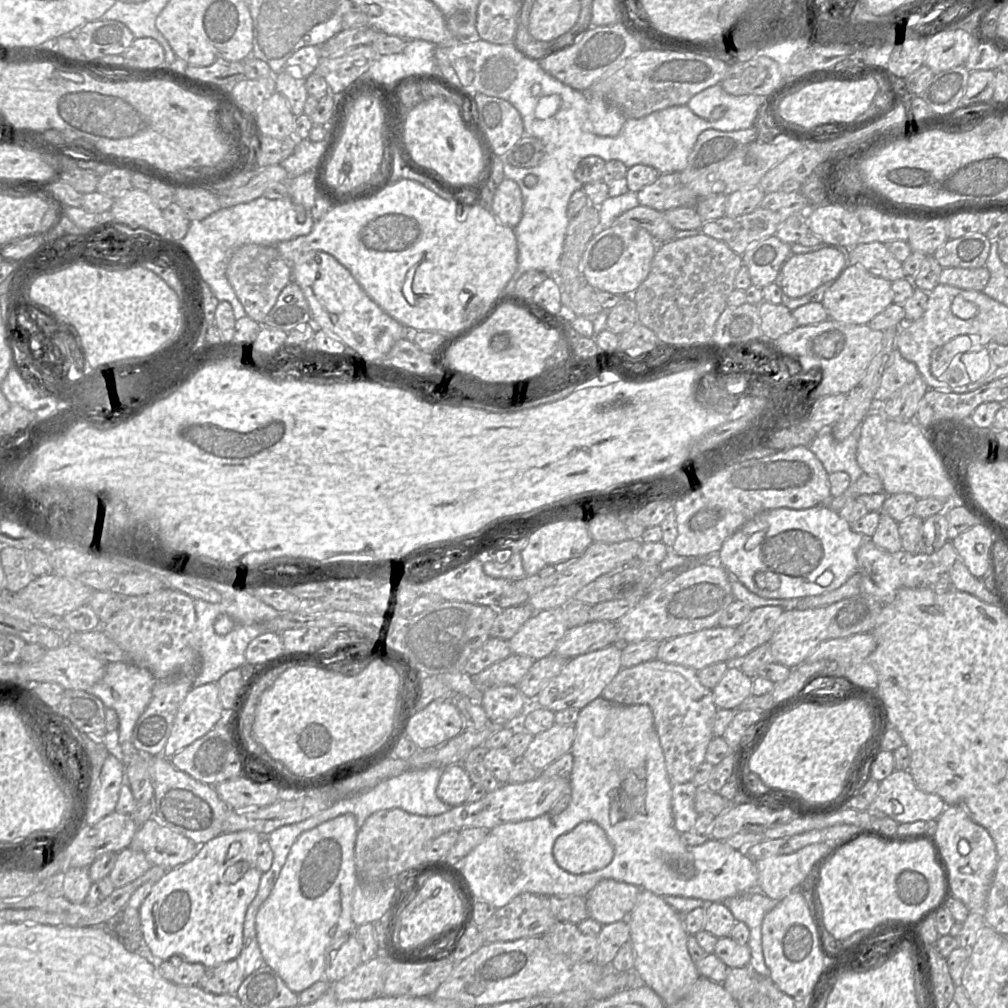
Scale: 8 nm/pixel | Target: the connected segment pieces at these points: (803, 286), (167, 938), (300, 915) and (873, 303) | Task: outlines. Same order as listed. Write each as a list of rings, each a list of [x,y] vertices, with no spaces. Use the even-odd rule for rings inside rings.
[[[828,246],[817,251],[794,254],[785,264],[781,263],[775,282],[790,298],[801,298],[814,291],[824,283],[835,280],[845,263],[844,254],[835,246]]]
[[[241,830],[222,833],[198,845],[198,852],[188,862],[168,869],[156,882],[139,908],[141,931],[147,955],[155,961],[168,961],[178,955],[190,963],[202,963],[206,968],[216,967],[235,960],[243,948],[244,921],[247,909],[258,893],[263,872],[255,866],[262,836],[256,831]],[[245,861],[250,867],[243,877],[234,884],[224,879],[228,867]]]
[[[352,813],[333,819],[303,832],[293,843],[271,894],[256,915],[256,935],[265,964],[297,994],[324,978],[325,951],[346,933],[354,933],[352,898],[358,875],[355,865],[355,841],[358,829]]]
[[[861,264],[849,265],[843,275],[825,292],[822,305],[828,318],[844,324],[868,324],[876,315],[893,303],[891,282],[873,275]]]

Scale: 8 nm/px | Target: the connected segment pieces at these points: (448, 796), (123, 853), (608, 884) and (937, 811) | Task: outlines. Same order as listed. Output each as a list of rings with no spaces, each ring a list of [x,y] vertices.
[[[454,763],[443,768],[436,793],[446,804],[457,806],[467,802],[472,785],[462,763]]]
[[[127,847],[117,853],[109,877],[115,888],[120,888],[142,876],[151,866],[143,852]]]
[[[603,879],[586,896],[588,916],[601,925],[625,920],[633,911],[640,891],[633,884]]]
[[[895,769],[879,784],[879,790],[870,809],[887,815],[898,823],[937,819],[946,807],[943,799],[917,787],[908,770]]]

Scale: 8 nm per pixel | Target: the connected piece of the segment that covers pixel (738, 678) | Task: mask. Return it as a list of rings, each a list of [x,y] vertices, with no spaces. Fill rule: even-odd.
[[[738,664],[730,667],[714,687],[713,698],[718,709],[737,710],[738,706],[752,695],[753,678],[746,675]]]

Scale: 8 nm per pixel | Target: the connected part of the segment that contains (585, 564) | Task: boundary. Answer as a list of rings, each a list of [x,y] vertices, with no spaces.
[[[627,539],[617,543],[593,541],[578,558],[547,566],[532,576],[525,574],[523,577],[523,589],[528,594],[528,600],[524,605],[528,605],[534,612],[564,607],[573,600],[574,595],[581,588],[599,576],[637,557],[641,544],[640,539]]]

